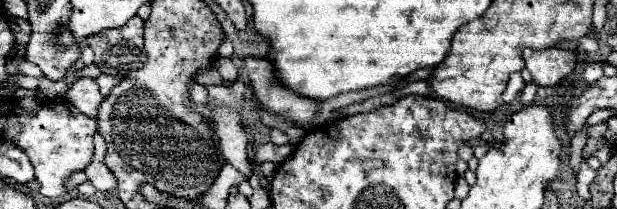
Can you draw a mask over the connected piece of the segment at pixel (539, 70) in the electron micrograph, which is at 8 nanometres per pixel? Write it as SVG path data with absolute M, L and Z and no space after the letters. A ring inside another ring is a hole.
M550 47L544 51L528 51L524 63L538 87L552 87L574 71L576 55L572 51Z

